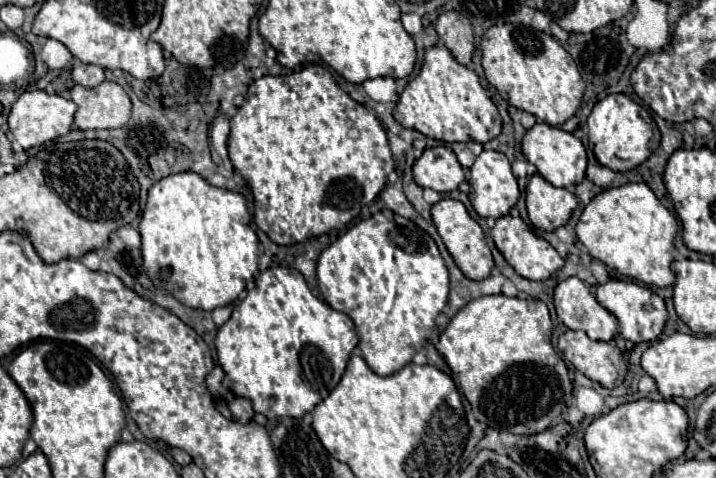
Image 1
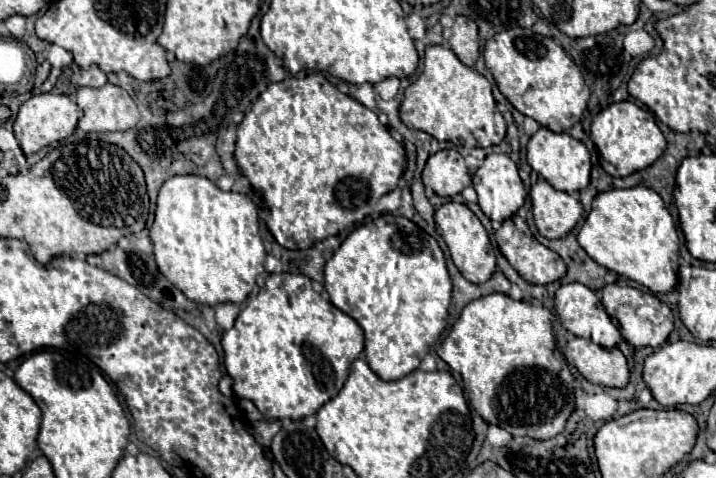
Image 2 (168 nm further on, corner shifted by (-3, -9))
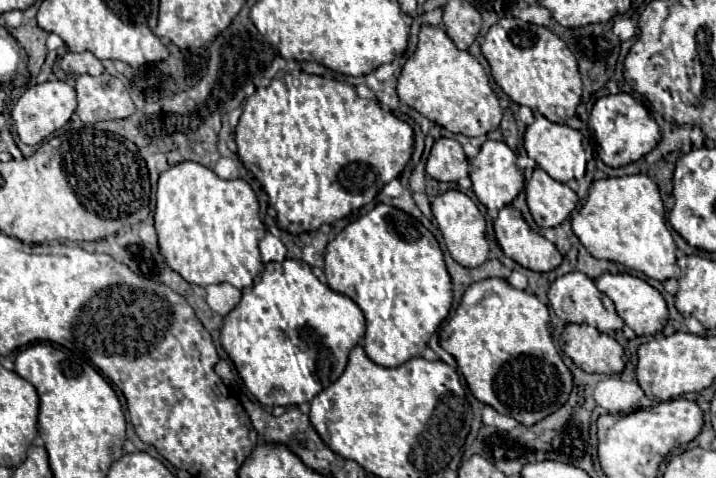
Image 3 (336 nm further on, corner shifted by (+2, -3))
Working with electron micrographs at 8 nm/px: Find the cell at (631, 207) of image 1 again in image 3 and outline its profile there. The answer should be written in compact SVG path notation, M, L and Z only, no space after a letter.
M645 174L593 182L587 202L571 224L573 232L593 258L619 262L661 282L679 276L679 268L675 264L677 246L669 228L665 226L661 194L657 184Z

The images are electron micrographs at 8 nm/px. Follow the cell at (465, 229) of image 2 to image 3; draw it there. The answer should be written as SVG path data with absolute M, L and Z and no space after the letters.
M447 190L445 194L433 198L431 210L453 260L457 260L457 264L465 264L465 268L481 266L489 256L489 244L485 240L485 220L475 202L459 190Z

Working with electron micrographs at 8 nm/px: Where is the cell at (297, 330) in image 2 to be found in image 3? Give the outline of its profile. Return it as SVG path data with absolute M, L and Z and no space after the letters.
M283 260L265 264L261 278L243 290L241 302L225 316L221 328L221 346L233 360L247 390L263 406L299 406L311 402L323 388L333 384L347 366L347 356L365 334L361 308L347 296L321 284L309 264L301 260Z

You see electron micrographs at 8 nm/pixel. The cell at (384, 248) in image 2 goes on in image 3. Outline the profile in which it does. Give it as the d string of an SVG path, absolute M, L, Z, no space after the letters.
M377 204L375 210L351 222L327 244L323 272L331 290L349 296L363 310L367 320L367 332L363 338L365 354L375 364L385 368L401 366L407 360L419 356L431 334L449 314L453 300L451 278L447 274L443 252L435 236L417 218L387 204Z

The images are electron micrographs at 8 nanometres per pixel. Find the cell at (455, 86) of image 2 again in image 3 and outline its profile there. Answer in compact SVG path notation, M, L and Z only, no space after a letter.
M423 26L419 30L419 46L401 70L397 94L403 104L417 110L427 120L469 138L497 130L503 118L503 108L489 86L483 66L469 52L457 50L453 40L445 34L445 28Z

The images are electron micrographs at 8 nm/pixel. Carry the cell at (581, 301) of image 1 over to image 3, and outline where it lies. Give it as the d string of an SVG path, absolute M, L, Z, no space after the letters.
M571 272L571 274L557 278L551 284L547 296L549 296L549 302L555 310L555 314L569 324L589 324L589 326L593 326L593 328L597 328L599 332L605 332L605 334L615 334L617 330L623 328L623 320L617 316L611 300L605 294L601 294L597 290L595 282L589 280L581 272Z

